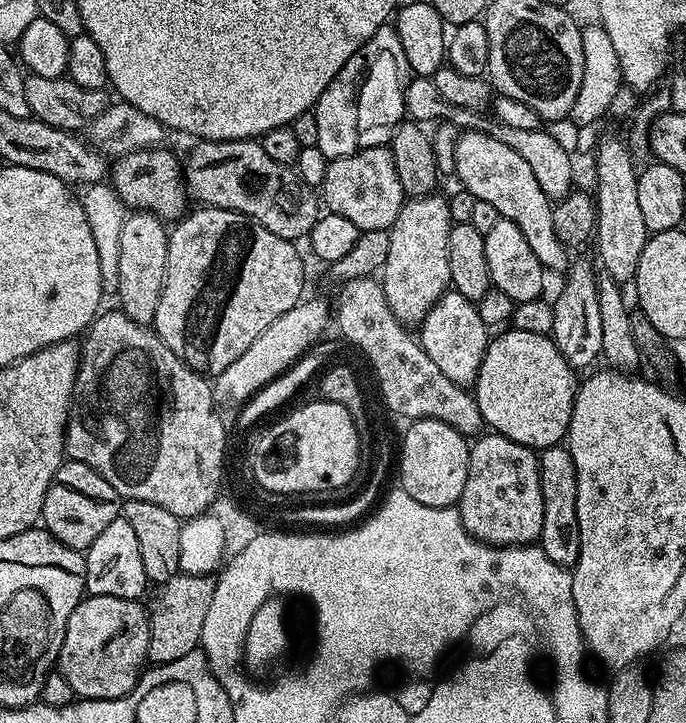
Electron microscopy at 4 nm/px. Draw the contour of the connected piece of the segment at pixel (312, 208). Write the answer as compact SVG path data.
M255 139L251 140L200 140L197 143L197 148L189 154L188 160L186 156L186 163L183 165L184 178L187 187L190 189L191 195L196 196L200 199L201 205L210 208L228 208L231 212L241 212L243 216L250 217L251 220L257 220L262 226L266 226L266 230L270 230L274 234L278 234L278 238L283 240L291 240L293 242L300 242L307 237L308 233L311 232L314 222L322 214L322 204L318 199L317 193L313 189L309 188L306 182L302 182L299 176L296 175L295 171L287 164L279 164L274 162L274 158L270 158L270 154L266 154L266 150L262 150L262 146Z

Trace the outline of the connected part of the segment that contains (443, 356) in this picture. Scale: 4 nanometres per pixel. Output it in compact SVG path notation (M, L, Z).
M455 290L445 292L440 301L428 311L426 318L420 321L418 339L426 354L430 354L438 370L442 370L442 374L446 374L450 382L467 389L475 385L482 358L488 349L490 328L482 322L482 314L478 314L473 301Z

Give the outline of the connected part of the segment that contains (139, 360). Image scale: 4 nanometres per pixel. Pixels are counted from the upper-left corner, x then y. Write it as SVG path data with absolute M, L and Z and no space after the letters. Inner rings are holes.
M104 310L82 336L82 359L72 391L68 425L64 427L64 450L67 459L88 464L102 474L124 500L154 502L154 506L170 510L182 522L208 504L216 491L216 481L226 471L224 447L228 436L216 408L213 385L174 354L156 331L134 322L125 312ZM194 444L208 446L200 461L194 460Z

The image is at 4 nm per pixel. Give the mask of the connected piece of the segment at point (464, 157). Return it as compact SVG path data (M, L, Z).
M464 130L459 135L452 160L456 163L457 178L464 183L461 184L463 191L472 194L476 200L490 202L490 206L495 206L503 219L514 222L514 226L522 230L526 242L530 242L530 250L534 250L545 270L563 273L569 267L570 252L558 234L554 234L553 201L538 186L529 163L516 150L486 133Z

